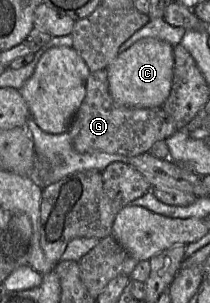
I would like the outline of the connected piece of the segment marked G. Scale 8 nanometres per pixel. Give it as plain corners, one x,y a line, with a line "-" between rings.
99,70
90,72
85,97
67,133
73,148
79,153
105,152
133,157
150,152
153,144
167,139
176,131
173,118
162,107
135,108
117,103
109,92
106,70

